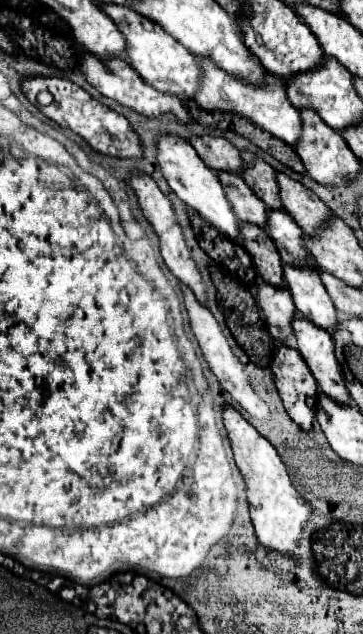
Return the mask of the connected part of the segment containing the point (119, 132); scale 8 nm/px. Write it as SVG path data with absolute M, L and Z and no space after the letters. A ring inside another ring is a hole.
M25 78L21 82L21 90L27 96L27 100L31 104L35 104L47 118L55 120L59 126L73 130L75 134L79 134L93 150L103 152L103 154L111 154L117 158L141 158L143 156L143 148L139 146L139 138L135 138L135 132L131 130L131 124L121 116L115 114L111 108L103 106L101 102L97 102L95 98L91 98L81 86L73 84L71 80L63 80L63 78ZM41 90L47 90L53 94L53 102L49 106L41 106L37 102L37 94Z

